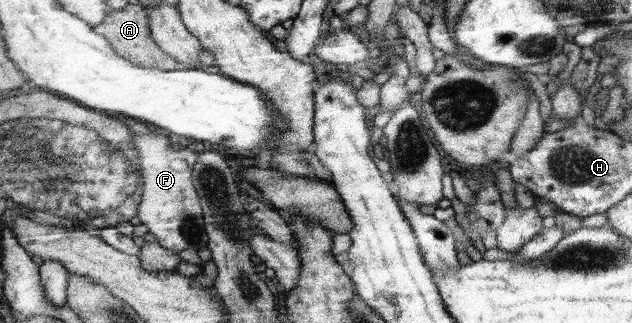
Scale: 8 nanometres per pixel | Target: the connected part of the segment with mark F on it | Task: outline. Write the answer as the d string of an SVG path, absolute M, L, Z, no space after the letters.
M161 134L135 136L140 154L140 170L144 182L142 202L138 206L138 217L148 232L167 250L181 252L187 248L199 251L207 244L207 233L203 228L203 212L199 195L191 182L191 170L197 162L197 154L191 150L179 150Z

